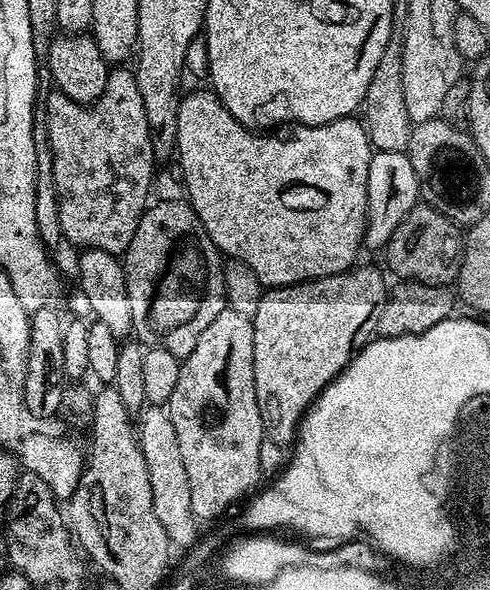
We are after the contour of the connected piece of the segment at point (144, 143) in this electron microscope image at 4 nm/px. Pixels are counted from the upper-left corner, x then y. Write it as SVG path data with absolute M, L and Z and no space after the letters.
M125 68L110 69L107 89L95 103L76 102L60 92L50 93L43 102L45 134L53 153L53 182L57 185L57 222L61 225L61 234L76 248L102 250L118 256L124 255L131 244L131 236L135 236L135 228L139 228L139 220L147 209L155 165L147 111L143 108L143 96L139 96L137 75L132 69L121 69Z

